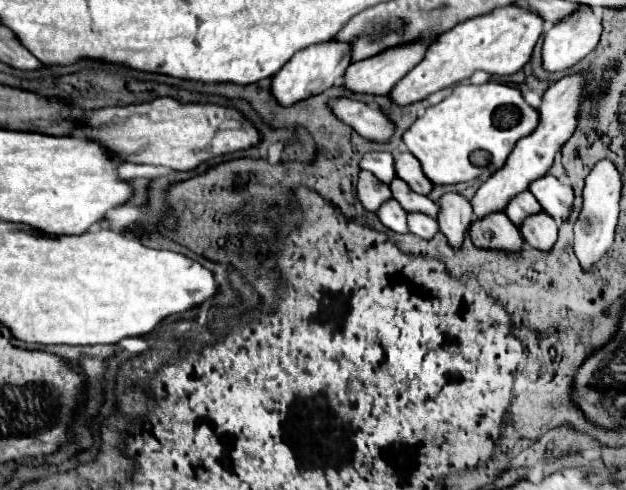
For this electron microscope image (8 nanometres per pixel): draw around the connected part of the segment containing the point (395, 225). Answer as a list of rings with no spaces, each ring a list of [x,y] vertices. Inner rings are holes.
[[[386,200],[378,212],[376,212],[378,220],[392,232],[398,232],[398,234],[404,234],[408,232],[408,226],[406,226],[406,210],[400,208],[400,204],[396,204],[396,200]]]

